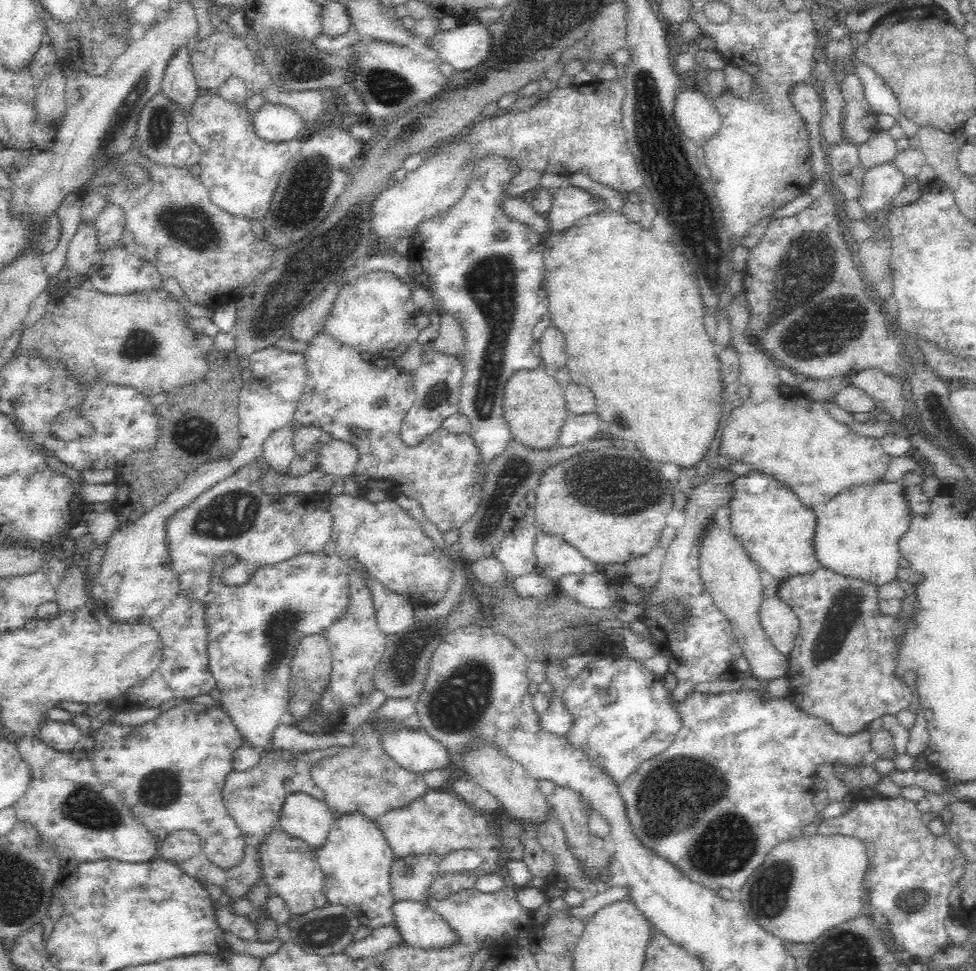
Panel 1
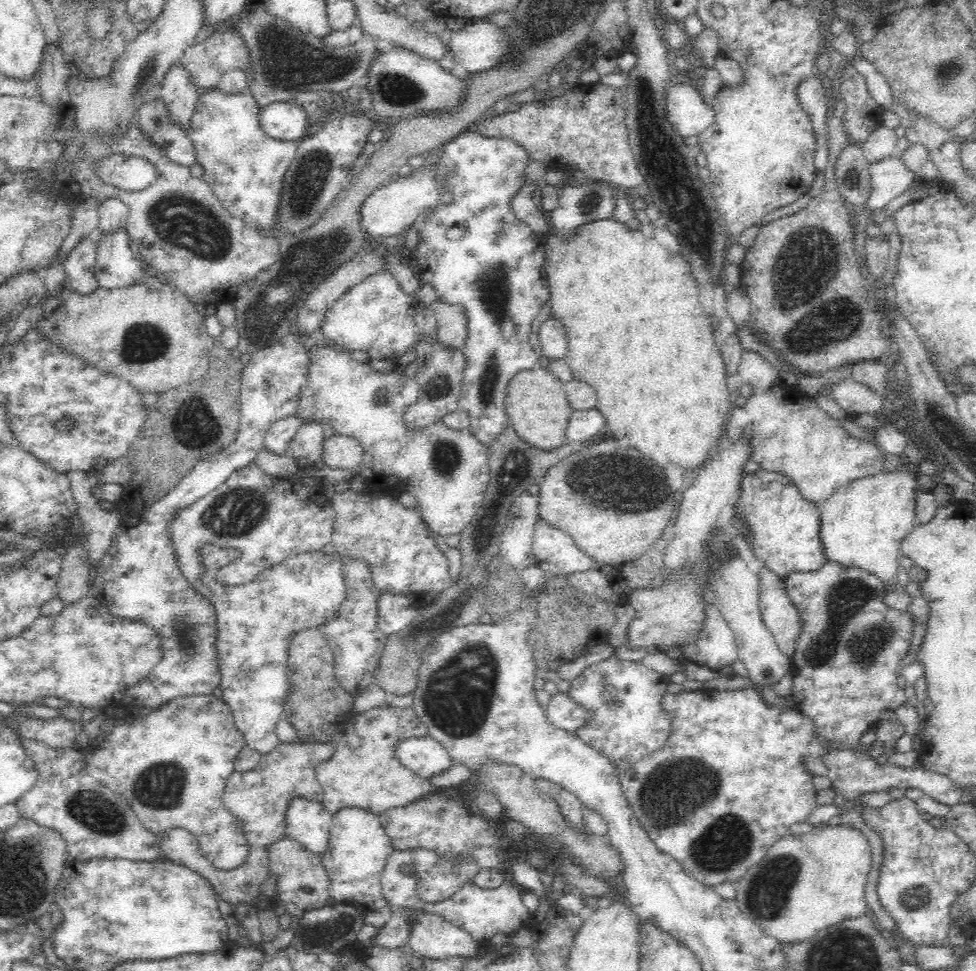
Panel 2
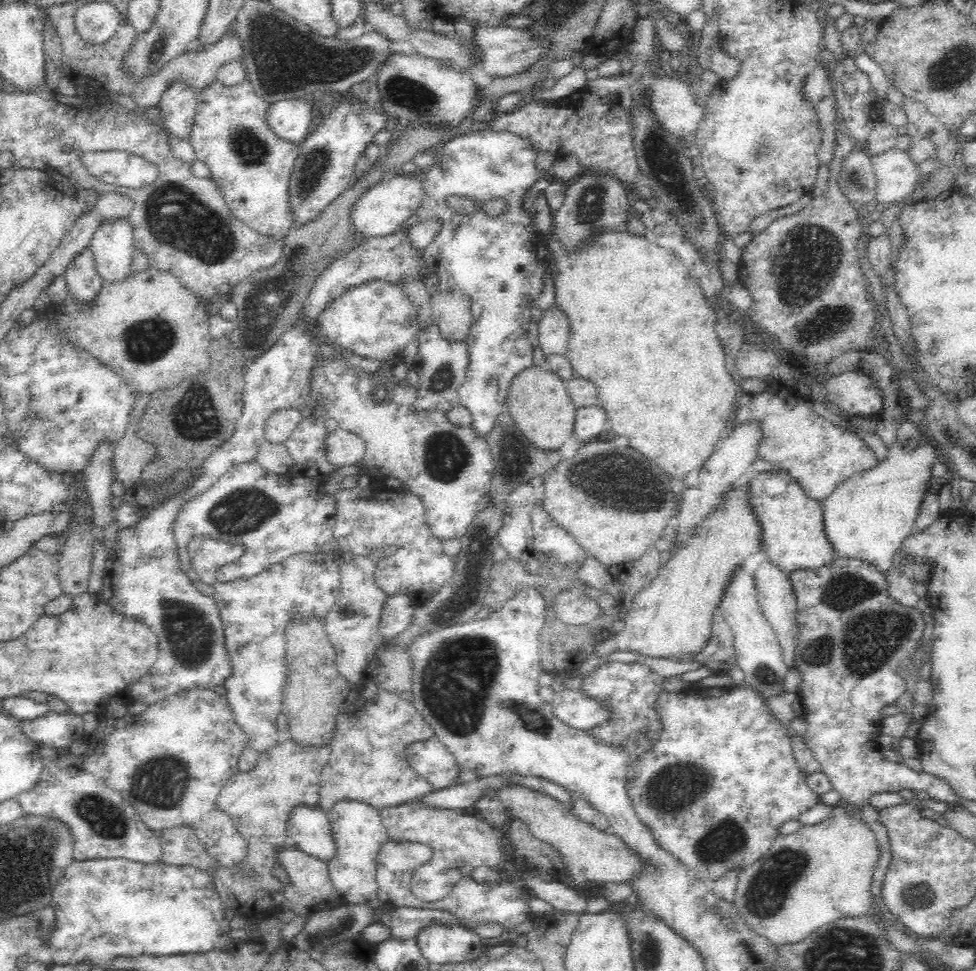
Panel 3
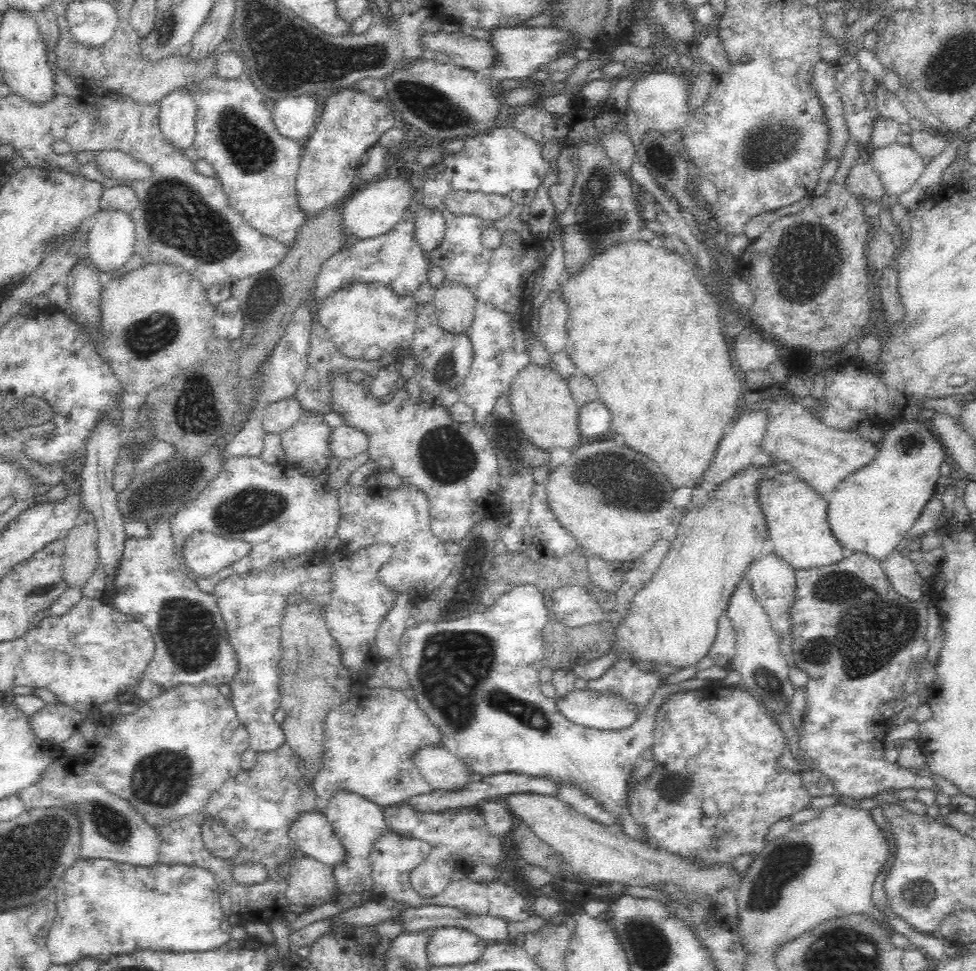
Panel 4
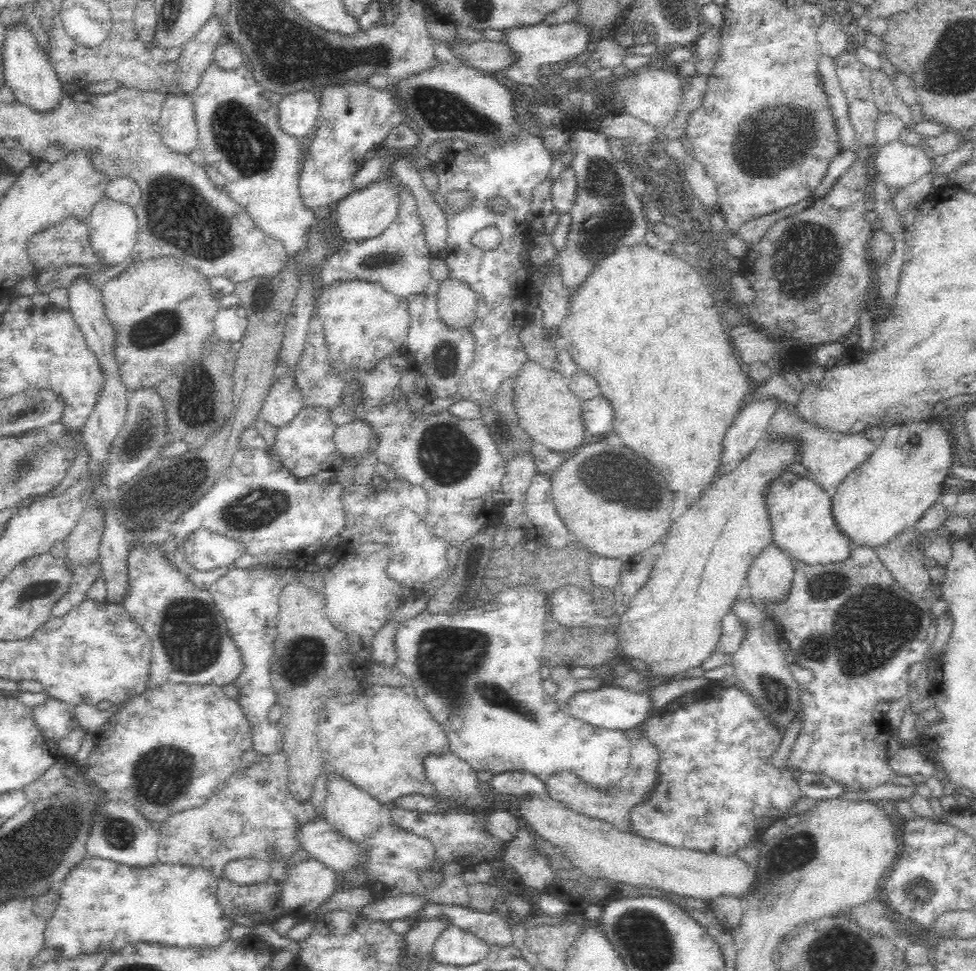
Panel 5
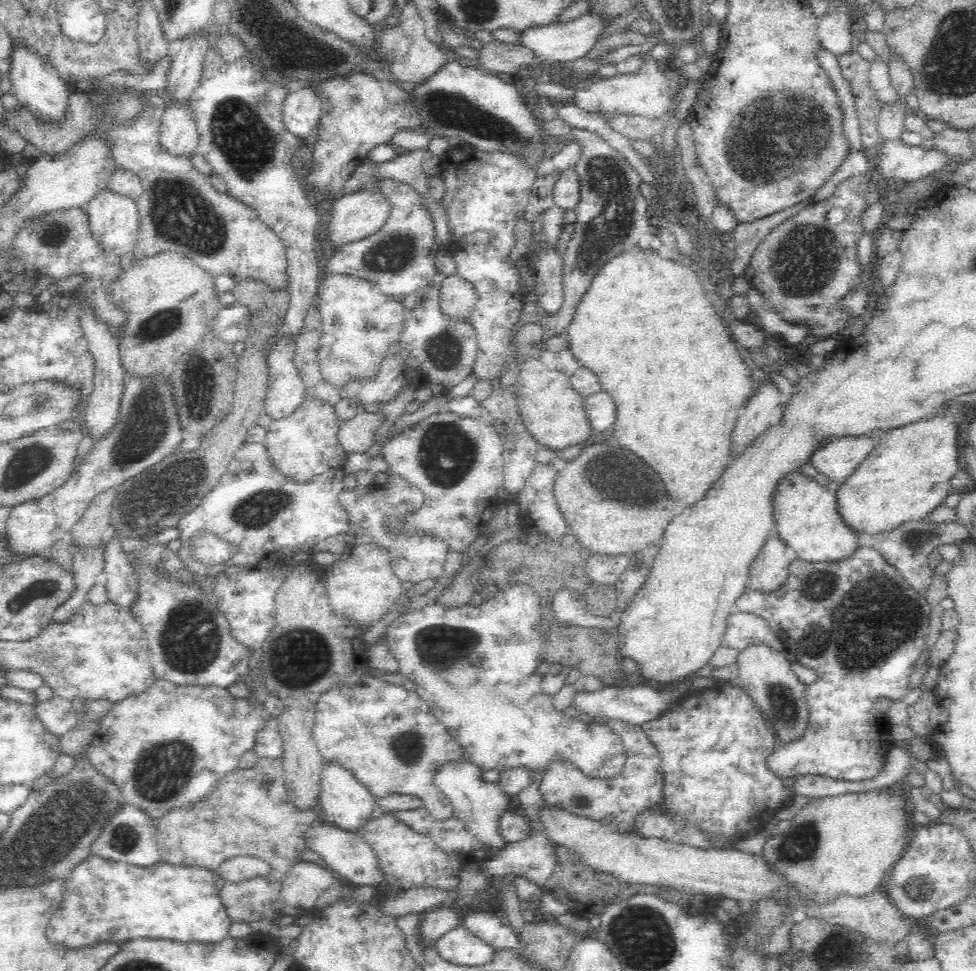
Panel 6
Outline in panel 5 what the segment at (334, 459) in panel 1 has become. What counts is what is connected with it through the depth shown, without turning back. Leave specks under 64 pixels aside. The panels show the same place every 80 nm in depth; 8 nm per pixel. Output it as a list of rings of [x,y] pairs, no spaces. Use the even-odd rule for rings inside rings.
[[[354,419],[352,422],[337,426],[333,441],[337,449],[345,456],[363,454],[368,451],[368,444],[372,440],[374,430],[372,424],[366,420]]]

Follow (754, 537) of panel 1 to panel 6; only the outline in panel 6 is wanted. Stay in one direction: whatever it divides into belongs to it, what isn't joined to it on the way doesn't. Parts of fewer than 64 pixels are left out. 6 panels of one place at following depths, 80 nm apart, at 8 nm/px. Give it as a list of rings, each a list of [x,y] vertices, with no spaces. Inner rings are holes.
[[[792,472],[788,474],[778,488],[774,498],[774,532],[784,536],[792,555],[808,562],[832,562],[848,558],[860,546],[862,531],[856,530],[840,514],[839,500],[835,492],[821,486],[816,480]]]

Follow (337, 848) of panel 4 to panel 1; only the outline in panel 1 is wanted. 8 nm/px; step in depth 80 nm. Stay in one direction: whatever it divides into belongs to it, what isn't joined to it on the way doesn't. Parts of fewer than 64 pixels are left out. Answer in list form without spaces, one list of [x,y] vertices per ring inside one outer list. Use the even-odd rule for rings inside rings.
[[[302,793],[291,794],[284,803],[278,828],[306,842],[310,849],[316,852],[324,846],[334,819],[335,816],[328,810],[323,800],[319,801]]]

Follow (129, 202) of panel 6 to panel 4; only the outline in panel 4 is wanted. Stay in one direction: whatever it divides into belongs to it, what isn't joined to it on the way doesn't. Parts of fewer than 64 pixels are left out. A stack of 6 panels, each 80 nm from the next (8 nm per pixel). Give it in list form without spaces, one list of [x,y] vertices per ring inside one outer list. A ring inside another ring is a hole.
[[[102,206],[93,216],[93,227],[86,238],[91,262],[105,273],[126,267],[135,246],[136,229],[130,211],[123,207]]]

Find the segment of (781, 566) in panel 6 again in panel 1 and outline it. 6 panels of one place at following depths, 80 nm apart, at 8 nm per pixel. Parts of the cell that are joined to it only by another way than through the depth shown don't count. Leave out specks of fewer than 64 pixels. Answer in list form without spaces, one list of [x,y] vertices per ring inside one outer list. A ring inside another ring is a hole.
[[[764,574],[760,622],[776,648],[788,656],[800,634],[800,619],[792,606],[780,597],[780,583]]]

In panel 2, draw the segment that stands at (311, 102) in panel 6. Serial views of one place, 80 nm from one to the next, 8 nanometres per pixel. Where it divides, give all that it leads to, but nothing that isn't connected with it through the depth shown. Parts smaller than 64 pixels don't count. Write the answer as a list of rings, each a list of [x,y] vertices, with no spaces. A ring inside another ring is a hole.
[[[293,100],[264,104],[259,116],[264,131],[280,140],[299,141],[308,134],[309,114]]]

